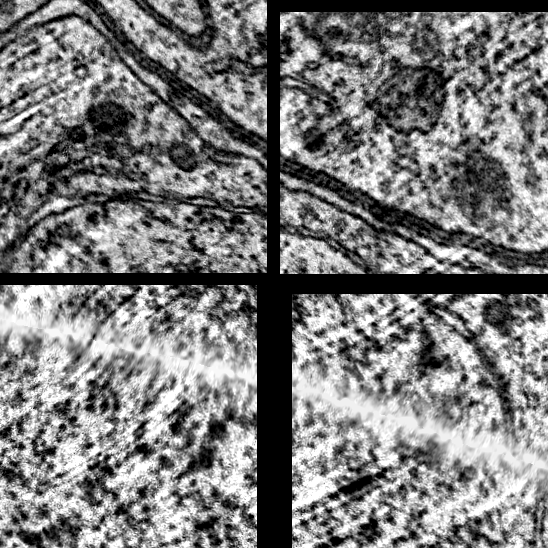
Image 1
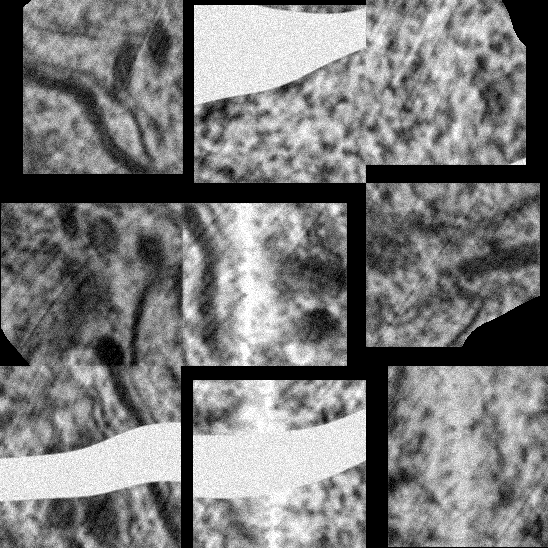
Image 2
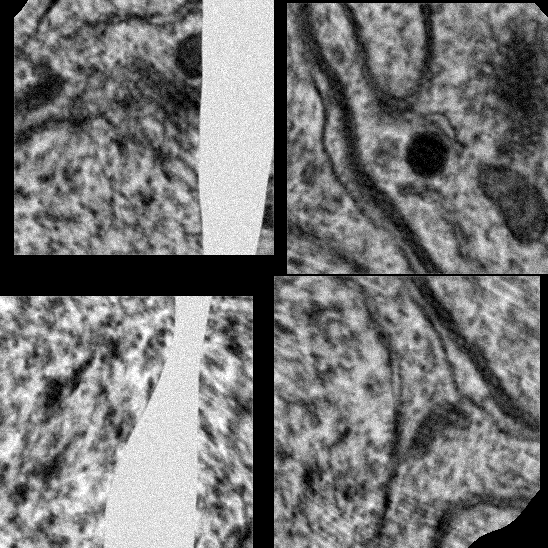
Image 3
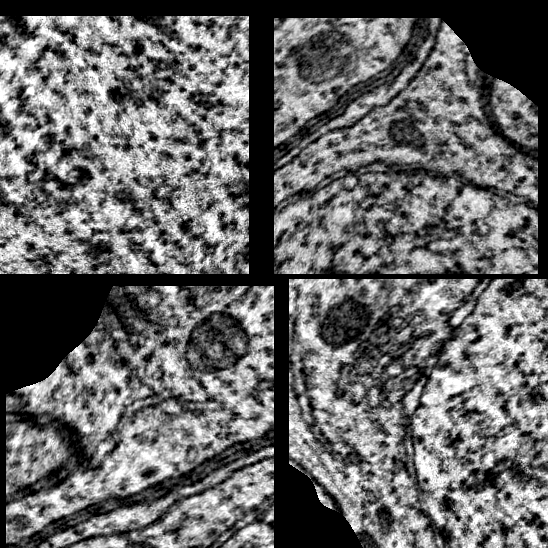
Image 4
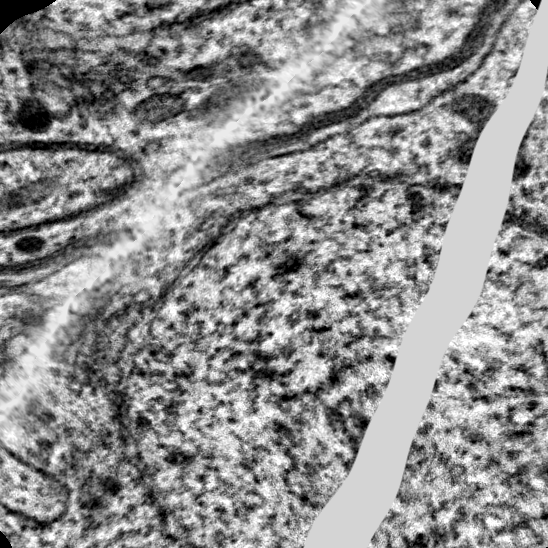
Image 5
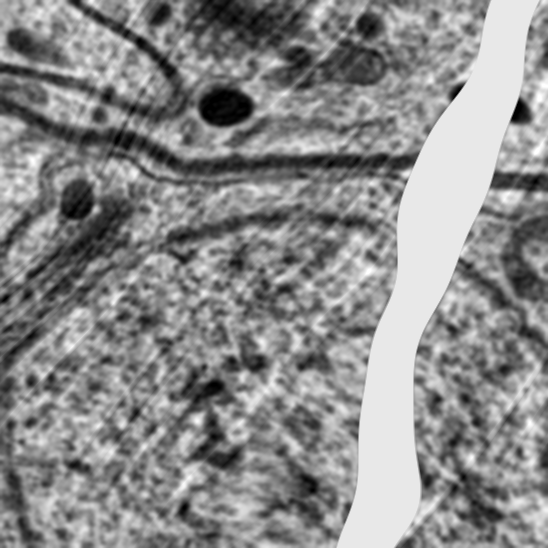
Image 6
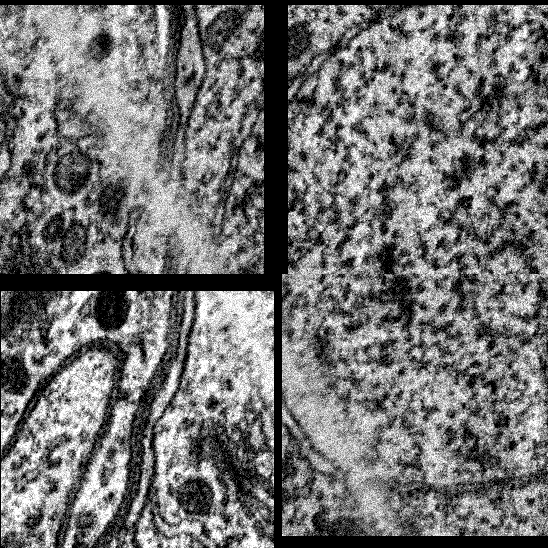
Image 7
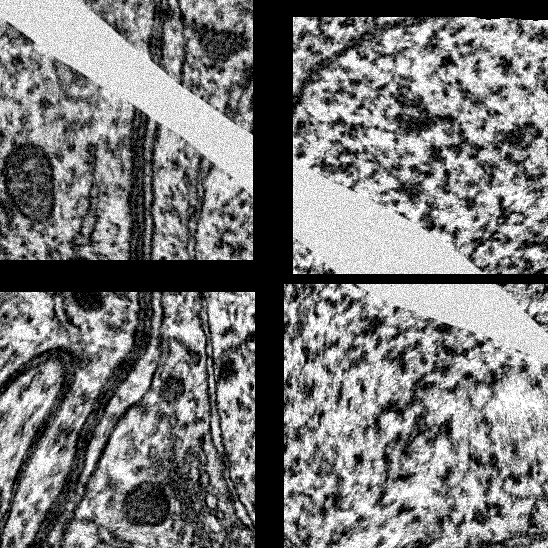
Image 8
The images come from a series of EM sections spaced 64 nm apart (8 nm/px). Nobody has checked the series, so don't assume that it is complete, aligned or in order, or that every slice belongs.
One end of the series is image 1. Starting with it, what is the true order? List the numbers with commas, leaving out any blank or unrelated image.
1, 4, 8, 3, 6, 7, 2, 5

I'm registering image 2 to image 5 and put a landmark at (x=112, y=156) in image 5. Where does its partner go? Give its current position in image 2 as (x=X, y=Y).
(x=149, y=287)

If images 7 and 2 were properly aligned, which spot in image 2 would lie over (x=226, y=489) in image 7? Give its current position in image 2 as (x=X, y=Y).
(x=338, y=300)

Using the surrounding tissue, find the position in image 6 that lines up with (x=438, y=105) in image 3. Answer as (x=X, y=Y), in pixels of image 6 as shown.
(x=193, y=74)

